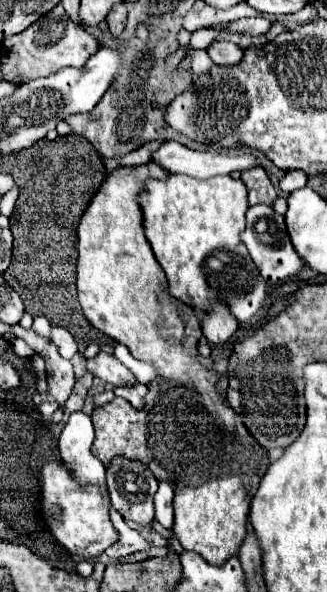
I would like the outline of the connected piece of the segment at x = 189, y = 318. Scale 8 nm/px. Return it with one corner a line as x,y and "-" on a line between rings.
148,163
148,165
140,165
140,167
120,167
116,171
112,171
106,181
102,183
102,189
94,195
94,199
90,201
88,209
84,211
82,215
82,221
78,225
78,301
82,305
82,311
86,315
86,319
102,333
110,335
114,341
118,343
124,343
130,353
138,359
144,359
144,361
150,361
158,367
158,379
154,383
148,385
148,395
146,395
146,401
144,401
144,407
140,411
136,411
128,401
124,399
114,399
112,403
106,403
102,407
96,407
94,409
94,429
96,429
96,439
94,439
94,445
92,445
92,453
94,457
98,457
104,465
110,463
112,457
116,455
124,455
124,457
130,457
130,459
138,459
138,461
144,461
146,465
150,465
152,473
156,477
168,477
168,481
174,487
176,495
174,495
174,535
176,539
180,541
180,545
186,549
186,551
194,551
198,555
202,555
210,565
222,565
226,563
226,559
234,557
244,541
244,535
246,535
246,515
248,515
248,509
250,509
250,495
248,495
248,489
252,489
252,483
256,481
256,489
258,489
258,483
262,479
262,475
266,473
266,467
268,467
268,457
266,457
266,449
262,449
256,439
246,431
244,423
238,419
238,415
228,407
228,403
224,401
218,401
218,393
214,389
216,381
218,381
218,373
212,371
212,369
204,369
198,361
196,361
196,345
202,337
202,331
200,331
200,323
192,311
192,307
188,307
186,303
178,301
176,297
170,295
170,291
166,289
168,283
166,283
166,275
162,271
162,267
158,265
154,253
152,253
152,247
144,235
144,229
142,229
142,207
138,205
138,193
140,193
140,187
144,187
144,183
148,179
166,179
170,173
162,167
158,167
156,163

